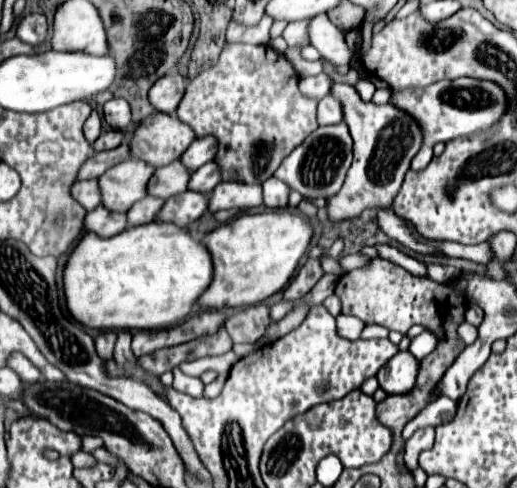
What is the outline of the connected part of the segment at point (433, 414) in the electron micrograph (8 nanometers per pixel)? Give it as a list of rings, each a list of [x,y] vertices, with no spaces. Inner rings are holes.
[[[437,398],[429,407],[425,407],[419,417],[415,417],[413,421],[409,421],[403,429],[403,433],[407,433],[407,439],[413,435],[413,431],[417,427],[427,427],[427,425],[441,425],[447,423],[455,417],[457,412],[457,403],[449,398]]]

